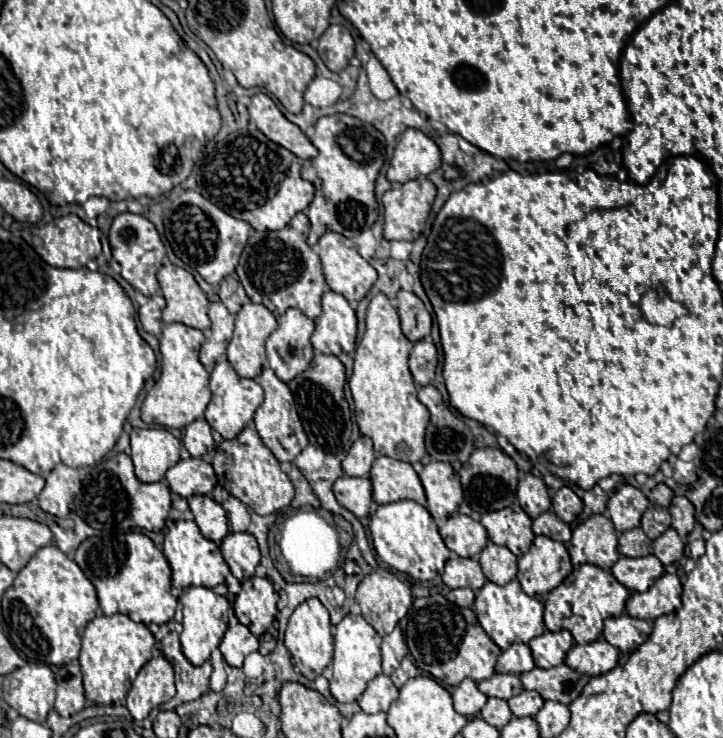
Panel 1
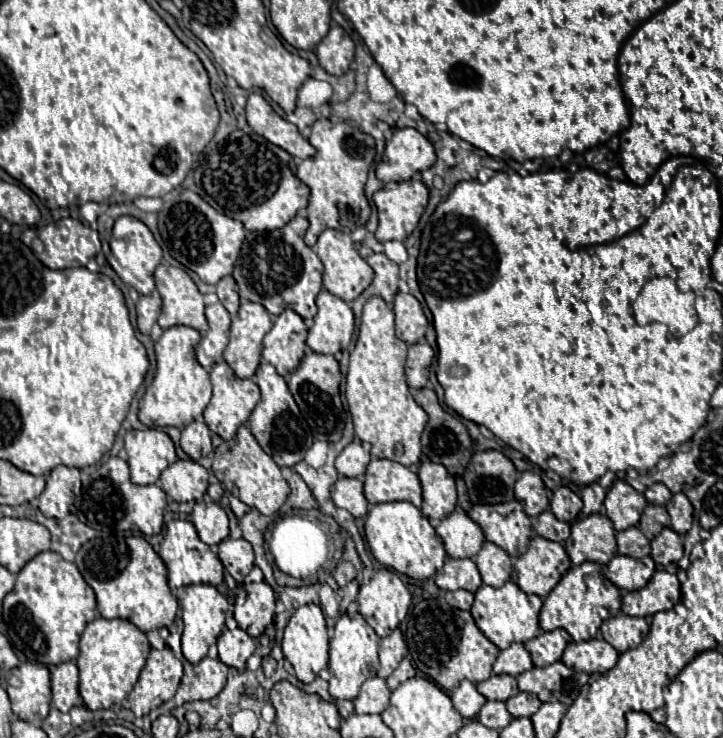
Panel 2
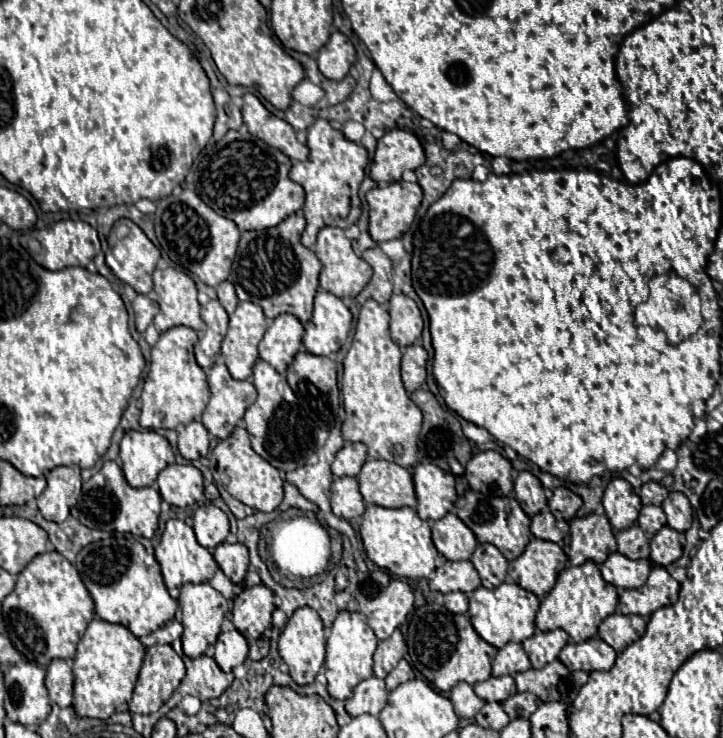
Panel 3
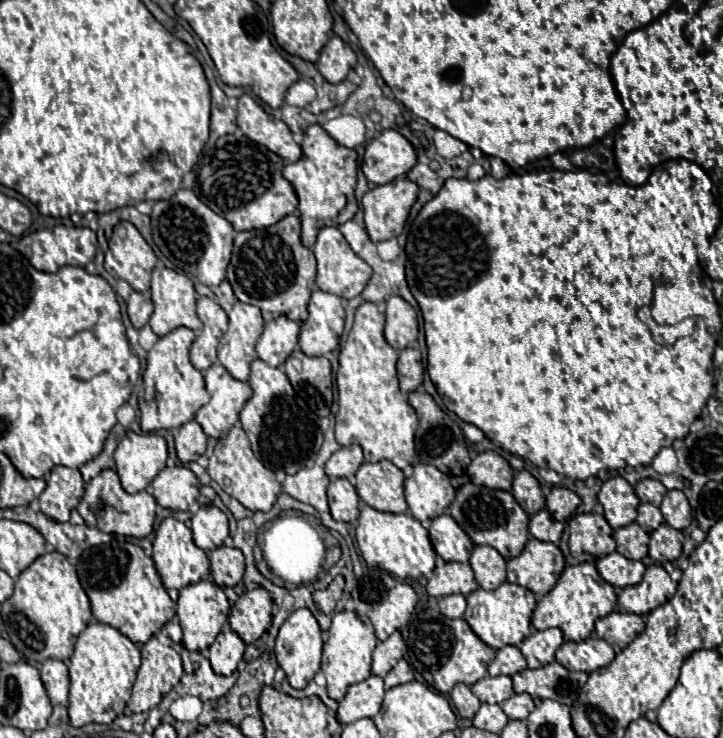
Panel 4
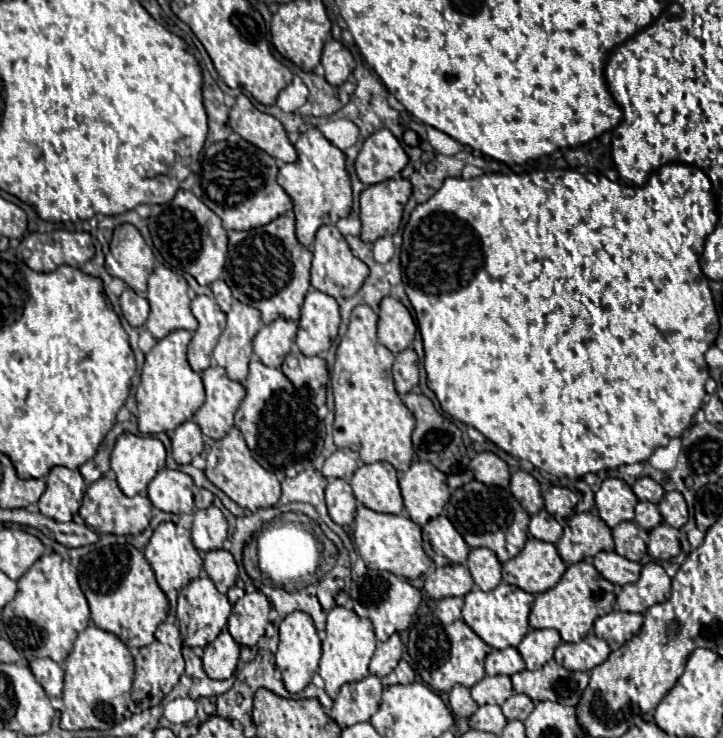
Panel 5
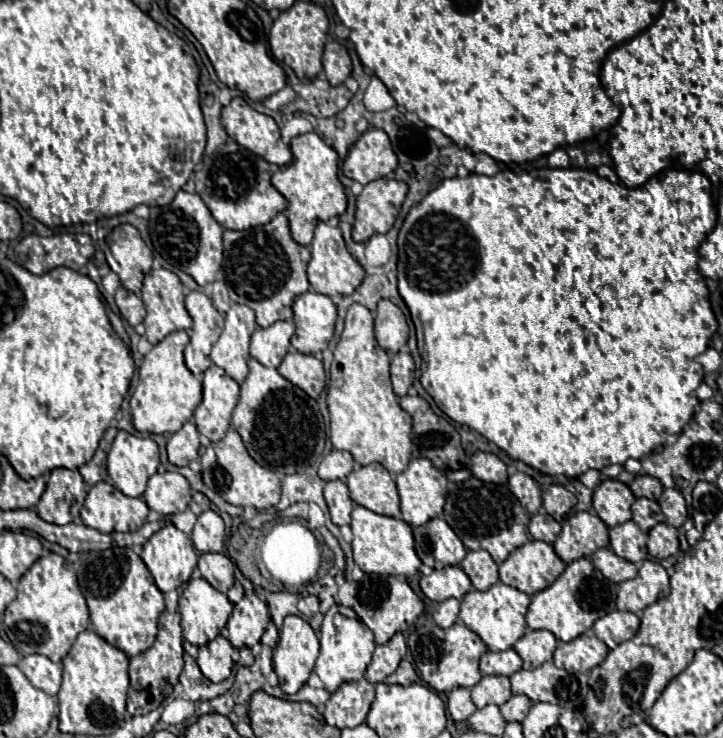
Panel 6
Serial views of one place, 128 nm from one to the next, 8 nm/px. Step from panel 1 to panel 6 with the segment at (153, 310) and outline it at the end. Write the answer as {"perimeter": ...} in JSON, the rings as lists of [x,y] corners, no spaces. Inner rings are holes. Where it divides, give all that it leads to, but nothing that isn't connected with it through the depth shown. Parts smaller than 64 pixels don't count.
{"perimeter":[[[120,286],[116,290],[116,296],[114,298],[116,298],[116,306],[118,306],[122,318],[126,318],[130,326],[136,326],[136,324],[140,324],[144,320],[146,310],[144,310],[142,300],[136,294],[132,294],[132,292],[128,292],[126,288]]]}

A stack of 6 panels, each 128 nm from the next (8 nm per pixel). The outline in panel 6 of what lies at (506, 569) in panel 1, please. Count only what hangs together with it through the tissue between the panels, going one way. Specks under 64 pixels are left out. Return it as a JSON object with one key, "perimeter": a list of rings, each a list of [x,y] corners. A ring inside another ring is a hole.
{"perimeter":[[[470,550],[460,566],[468,574],[476,590],[488,590],[492,584],[498,582],[498,566],[486,550]]]}

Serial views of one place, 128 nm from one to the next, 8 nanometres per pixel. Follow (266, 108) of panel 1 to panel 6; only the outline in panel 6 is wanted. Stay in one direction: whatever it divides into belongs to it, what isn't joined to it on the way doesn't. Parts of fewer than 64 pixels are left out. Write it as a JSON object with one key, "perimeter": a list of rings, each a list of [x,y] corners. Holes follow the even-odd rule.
{"perimeter":[[[232,98],[232,102],[222,108],[222,126],[242,148],[248,148],[270,164],[284,166],[292,160],[290,148],[280,140],[276,122],[250,108],[244,98]]]}

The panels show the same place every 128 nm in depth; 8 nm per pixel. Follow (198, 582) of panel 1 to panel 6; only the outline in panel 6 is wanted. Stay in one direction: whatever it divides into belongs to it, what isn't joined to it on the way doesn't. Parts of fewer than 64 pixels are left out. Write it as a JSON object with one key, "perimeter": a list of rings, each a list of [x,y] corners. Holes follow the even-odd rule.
{"perimeter":[[[168,524],[152,534],[140,558],[148,566],[156,586],[162,592],[170,592],[190,580],[198,554],[192,540],[176,526]]]}

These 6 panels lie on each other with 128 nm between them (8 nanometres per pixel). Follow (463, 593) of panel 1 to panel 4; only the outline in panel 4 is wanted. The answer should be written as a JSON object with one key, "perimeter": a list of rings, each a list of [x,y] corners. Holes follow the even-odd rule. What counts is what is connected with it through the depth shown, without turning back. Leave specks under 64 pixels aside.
{"perimeter":[[[452,594],[452,596],[444,596],[438,600],[440,612],[448,618],[462,618],[464,610],[466,610],[466,600],[460,594]]]}

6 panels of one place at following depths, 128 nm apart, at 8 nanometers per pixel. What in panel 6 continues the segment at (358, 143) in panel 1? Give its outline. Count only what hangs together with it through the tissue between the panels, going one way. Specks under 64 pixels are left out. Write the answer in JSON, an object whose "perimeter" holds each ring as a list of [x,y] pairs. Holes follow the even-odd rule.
{"perimeter":[[[308,132],[292,138],[290,150],[292,150],[292,162],[280,166],[272,174],[272,186],[288,200],[286,216],[290,222],[292,238],[302,246],[308,246],[314,236],[314,226],[320,220],[326,222],[328,218],[340,216],[346,210],[346,194],[344,194],[344,186],[336,176],[338,154],[334,152],[334,148],[326,146],[318,134]]]}

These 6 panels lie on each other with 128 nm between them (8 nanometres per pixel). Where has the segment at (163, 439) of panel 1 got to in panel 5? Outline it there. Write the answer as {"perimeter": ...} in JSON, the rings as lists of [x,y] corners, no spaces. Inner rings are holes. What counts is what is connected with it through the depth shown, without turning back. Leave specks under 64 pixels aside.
{"perimeter":[[[124,432],[114,444],[110,466],[126,496],[144,496],[148,482],[158,470],[166,468],[164,444],[152,436],[134,436]]]}

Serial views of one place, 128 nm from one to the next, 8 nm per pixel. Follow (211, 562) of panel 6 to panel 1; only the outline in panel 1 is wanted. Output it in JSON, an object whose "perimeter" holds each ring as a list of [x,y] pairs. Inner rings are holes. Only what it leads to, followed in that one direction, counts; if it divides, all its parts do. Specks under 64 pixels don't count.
{"perimeter":[[[230,532],[222,544],[220,544],[222,556],[226,560],[226,564],[230,566],[230,572],[240,580],[248,580],[254,574],[254,568],[260,562],[260,550],[258,550],[258,542],[252,534],[242,532],[242,534],[234,534]]]}

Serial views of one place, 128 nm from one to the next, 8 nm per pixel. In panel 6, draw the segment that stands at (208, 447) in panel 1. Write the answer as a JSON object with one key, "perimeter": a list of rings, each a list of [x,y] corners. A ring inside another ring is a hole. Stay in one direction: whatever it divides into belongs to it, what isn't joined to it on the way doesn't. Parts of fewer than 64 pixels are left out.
{"perimeter":[[[186,422],[178,432],[168,438],[168,460],[174,466],[188,466],[188,462],[198,460],[198,432],[194,422]]]}

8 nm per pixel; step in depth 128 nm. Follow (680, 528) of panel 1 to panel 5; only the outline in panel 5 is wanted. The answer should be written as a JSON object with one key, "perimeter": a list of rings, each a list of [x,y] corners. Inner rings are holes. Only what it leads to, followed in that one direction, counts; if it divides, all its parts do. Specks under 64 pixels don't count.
{"perimeter":[[[666,492],[664,498],[658,502],[658,508],[664,522],[668,522],[674,528],[682,528],[688,520],[688,508],[680,492]]]}

